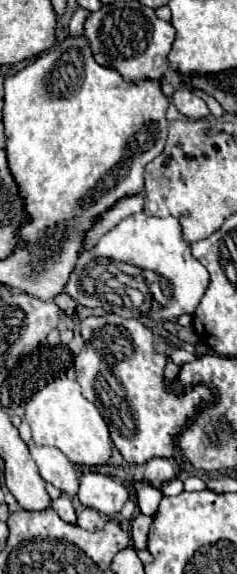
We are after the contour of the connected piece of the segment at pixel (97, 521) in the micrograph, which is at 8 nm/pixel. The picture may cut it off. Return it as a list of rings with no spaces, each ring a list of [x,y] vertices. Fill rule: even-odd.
[[[86,507],[78,513],[78,525],[86,531],[98,531],[98,529],[104,527],[104,523],[106,523],[106,519],[96,509]]]

